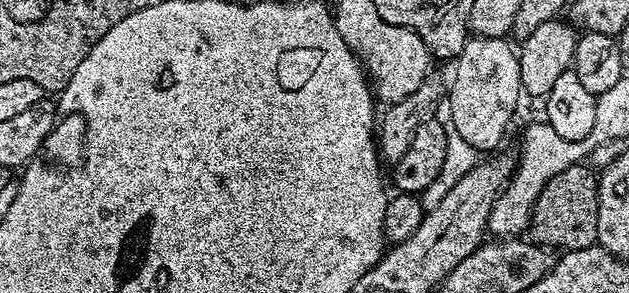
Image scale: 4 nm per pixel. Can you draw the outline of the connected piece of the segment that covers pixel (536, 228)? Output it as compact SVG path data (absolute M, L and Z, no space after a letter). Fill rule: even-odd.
M583 163L568 167L568 171L560 171L546 186L534 204L534 214L530 217L529 236L539 245L547 246L555 251L586 249L597 242L596 215L598 214L598 177L589 164Z

